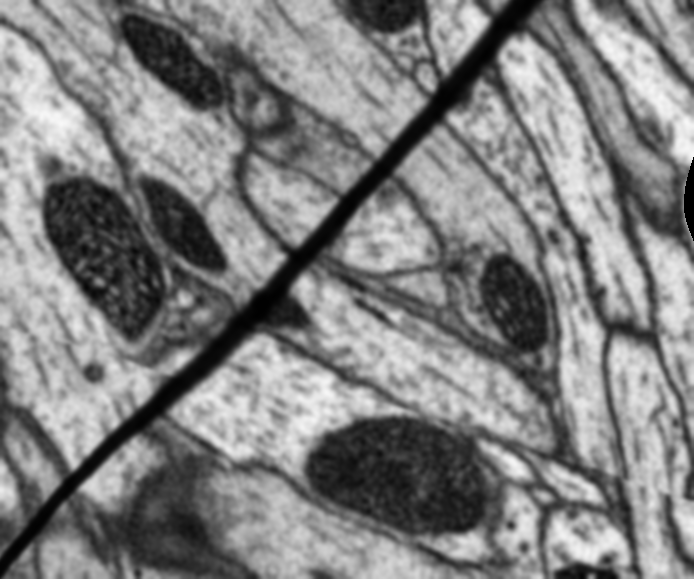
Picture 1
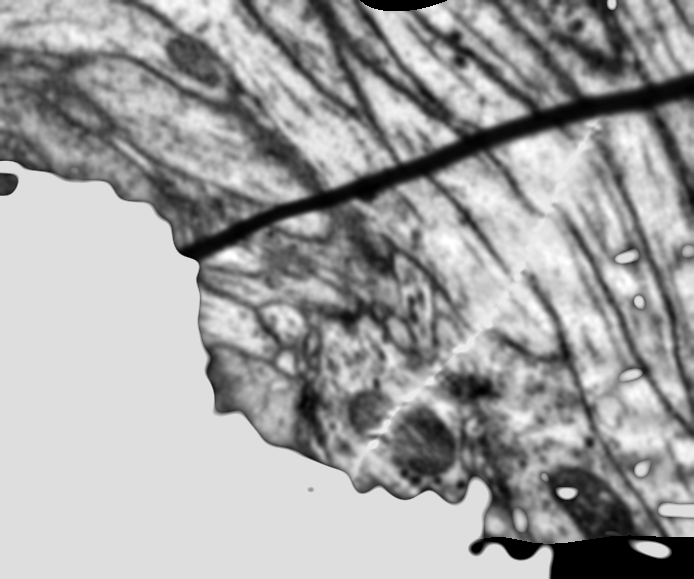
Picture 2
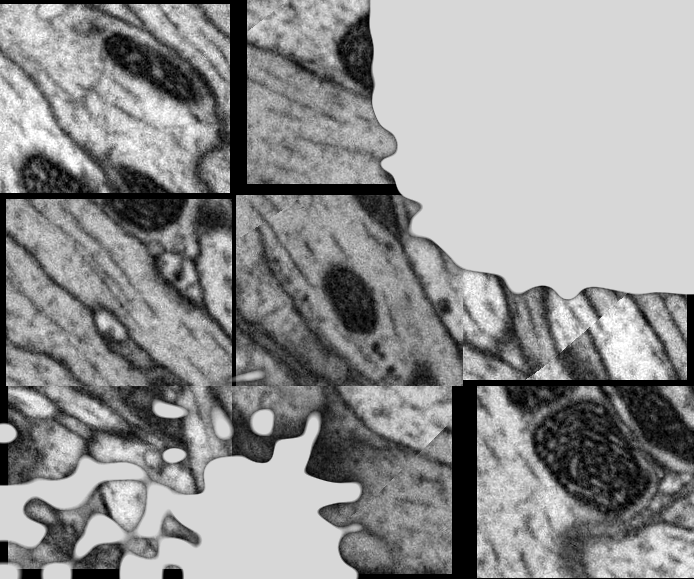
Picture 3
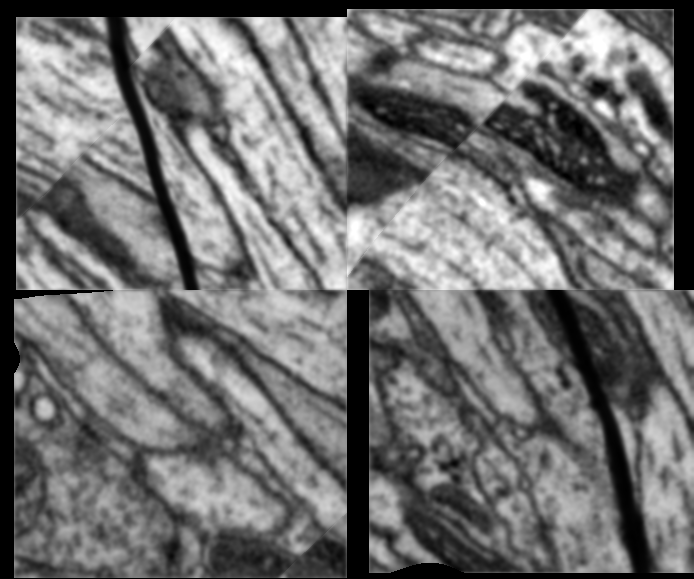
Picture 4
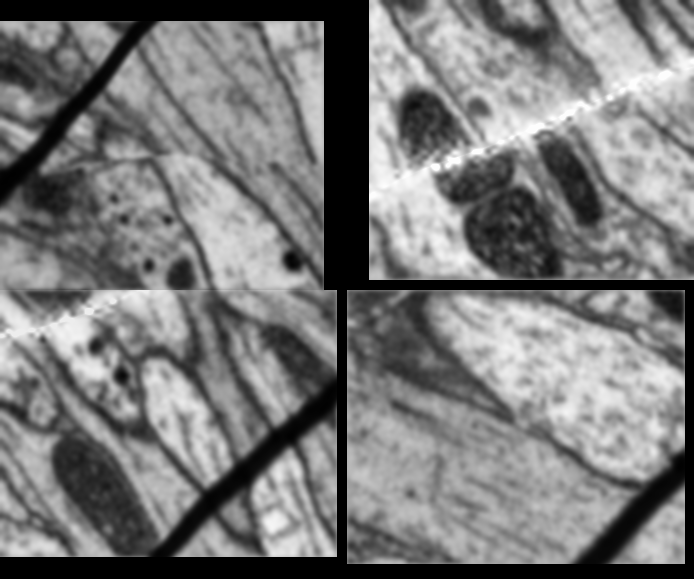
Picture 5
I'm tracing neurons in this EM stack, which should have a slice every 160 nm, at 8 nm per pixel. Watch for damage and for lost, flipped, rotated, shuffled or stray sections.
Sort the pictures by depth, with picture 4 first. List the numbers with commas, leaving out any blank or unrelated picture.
4, 2, 5, 3, 1

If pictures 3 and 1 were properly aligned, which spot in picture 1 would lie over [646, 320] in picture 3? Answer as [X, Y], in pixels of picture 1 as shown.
[604, 153]

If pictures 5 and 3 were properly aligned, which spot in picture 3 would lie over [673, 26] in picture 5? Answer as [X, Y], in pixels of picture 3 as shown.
[52, 231]

